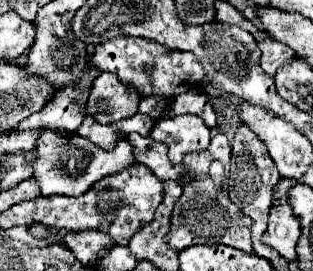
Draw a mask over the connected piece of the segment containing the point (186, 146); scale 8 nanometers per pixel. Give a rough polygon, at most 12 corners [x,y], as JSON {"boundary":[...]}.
{"boundary":[[199,116],[159,120],[151,138],[169,146],[179,164],[209,146],[211,130]]}

